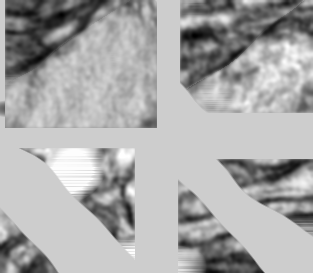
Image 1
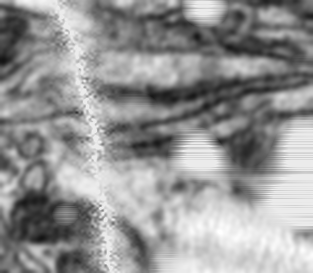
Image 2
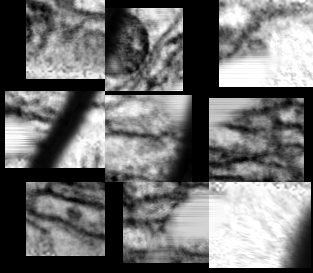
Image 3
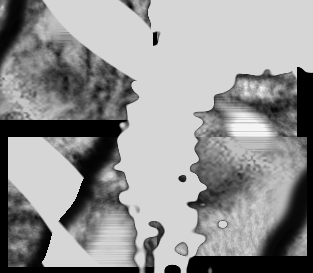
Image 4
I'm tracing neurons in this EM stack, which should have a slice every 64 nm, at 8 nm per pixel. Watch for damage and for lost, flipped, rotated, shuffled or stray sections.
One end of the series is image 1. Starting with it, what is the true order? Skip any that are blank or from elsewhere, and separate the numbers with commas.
1, 4, 2, 3

